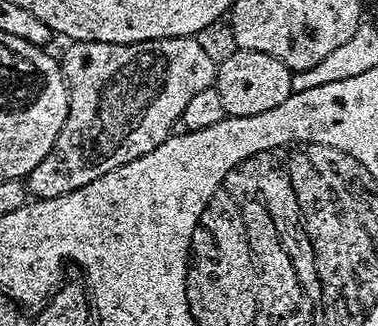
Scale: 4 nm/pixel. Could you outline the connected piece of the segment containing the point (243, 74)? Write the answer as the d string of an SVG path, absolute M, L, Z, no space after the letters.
M238 50L228 61L217 64L216 86L227 116L256 117L256 113L271 113L292 94L292 72L284 61L268 57L268 53Z

